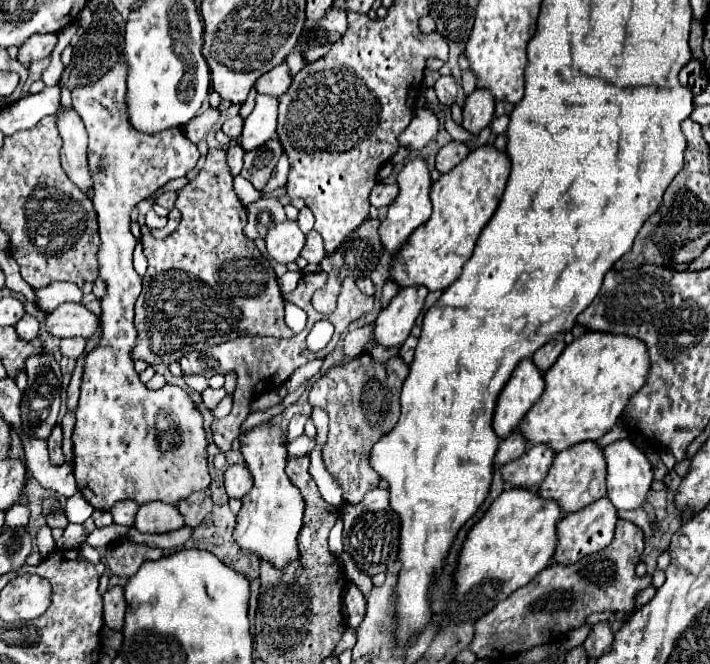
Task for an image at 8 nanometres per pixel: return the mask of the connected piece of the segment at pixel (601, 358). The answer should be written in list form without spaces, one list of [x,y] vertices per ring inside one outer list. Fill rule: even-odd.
[[[591,332],[565,346],[557,364],[545,372],[545,392],[541,400],[521,420],[519,430],[531,444],[549,444],[555,452],[585,440],[599,440],[621,418],[629,398],[645,384],[651,368],[643,340],[625,334]]]

